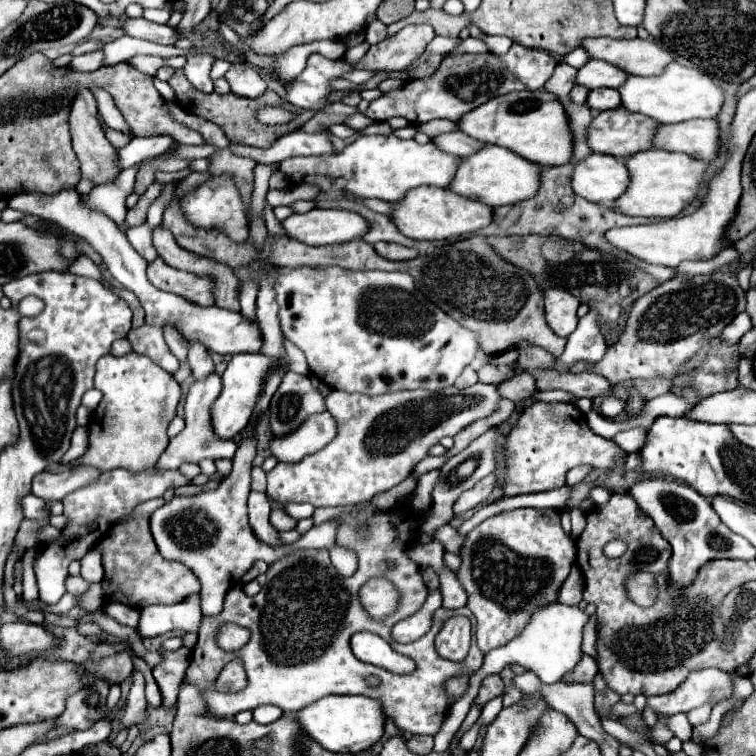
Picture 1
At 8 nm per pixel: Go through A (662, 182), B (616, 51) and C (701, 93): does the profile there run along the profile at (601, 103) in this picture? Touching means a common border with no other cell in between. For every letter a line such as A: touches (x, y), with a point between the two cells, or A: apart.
A: apart
B: apart
C: touches (619, 97)

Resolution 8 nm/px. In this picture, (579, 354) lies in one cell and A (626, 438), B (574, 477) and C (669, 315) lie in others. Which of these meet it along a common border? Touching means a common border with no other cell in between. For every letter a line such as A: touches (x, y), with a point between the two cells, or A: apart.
A: apart
B: apart
C: touches (590, 362)

